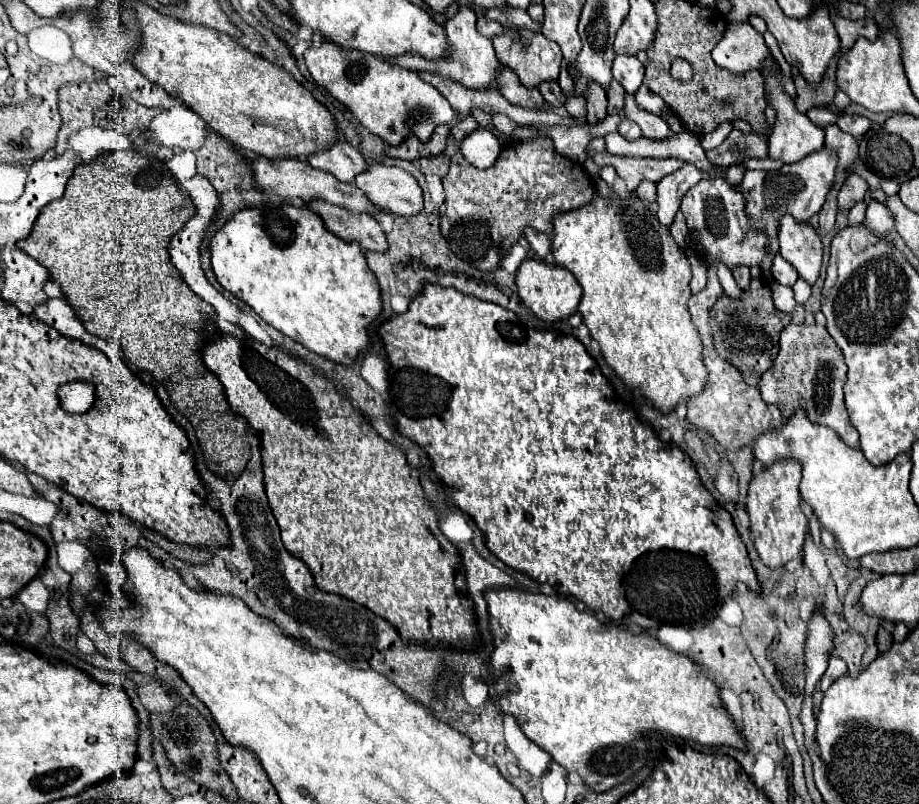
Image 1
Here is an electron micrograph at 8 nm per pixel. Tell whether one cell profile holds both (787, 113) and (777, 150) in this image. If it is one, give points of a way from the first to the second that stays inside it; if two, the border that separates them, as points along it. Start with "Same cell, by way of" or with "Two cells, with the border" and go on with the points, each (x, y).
Same cell, by way of (782, 120)

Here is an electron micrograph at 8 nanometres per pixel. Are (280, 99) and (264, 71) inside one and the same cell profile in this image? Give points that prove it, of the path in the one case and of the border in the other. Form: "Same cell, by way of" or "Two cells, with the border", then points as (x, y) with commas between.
Same cell, by way of (263, 95), (265, 87)

